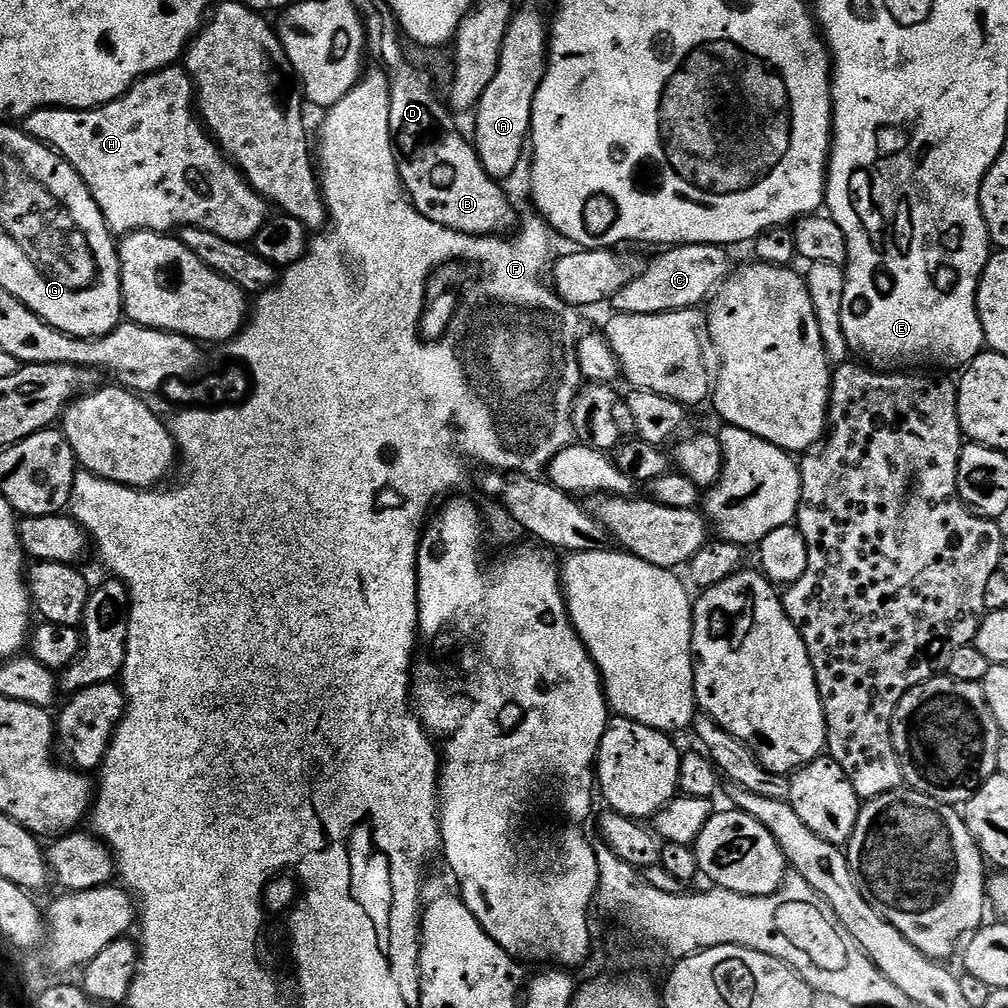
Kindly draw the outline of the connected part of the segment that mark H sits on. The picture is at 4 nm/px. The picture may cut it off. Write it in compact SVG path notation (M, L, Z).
M173 66L164 68L160 72L154 72L151 76L145 76L142 80L137 80L123 96L116 100L111 100L109 104L104 104L101 108L85 108L77 110L75 108L39 108L34 114L30 114L22 121L25 132L34 140L40 140L43 144L56 149L64 159L74 166L74 170L86 182L90 194L94 198L96 205L102 210L104 221L108 228L117 237L123 238L130 232L163 232L171 233L173 230L182 228L201 228L210 230L210 234L218 234L218 238L233 240L239 244L255 241L258 230L263 226L264 221L270 215L270 205L263 196L259 196L244 179L243 172L225 156L219 144L204 127L197 109L194 107L194 85L192 77L188 75L188 69L184 66Z

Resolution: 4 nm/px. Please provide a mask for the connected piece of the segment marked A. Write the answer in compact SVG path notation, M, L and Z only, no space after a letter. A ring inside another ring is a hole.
M524 8L513 15L506 30L506 38L502 42L502 54L498 62L498 74L494 74L490 86L482 94L479 104L474 109L476 116L476 136L474 143L476 153L486 170L496 180L507 181L507 176L516 172L520 159L525 159L526 145L530 140L532 131L532 111L534 110L534 98L538 94L538 86L542 82L544 72L548 69L548 42L550 39L550 24L536 8Z

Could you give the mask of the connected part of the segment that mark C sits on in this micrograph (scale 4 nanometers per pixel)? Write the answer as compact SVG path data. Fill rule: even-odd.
M681 244L658 255L642 273L610 299L615 313L668 313L703 305L728 280L734 270L723 245Z

